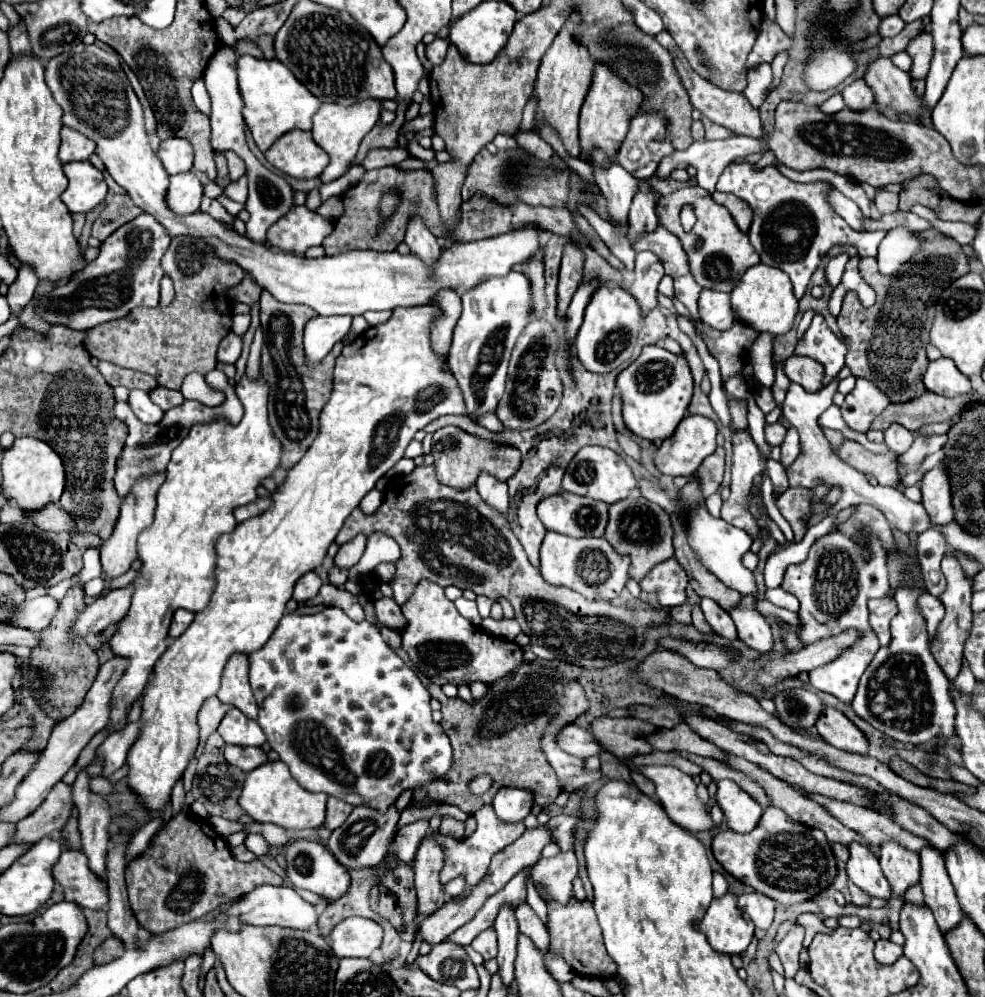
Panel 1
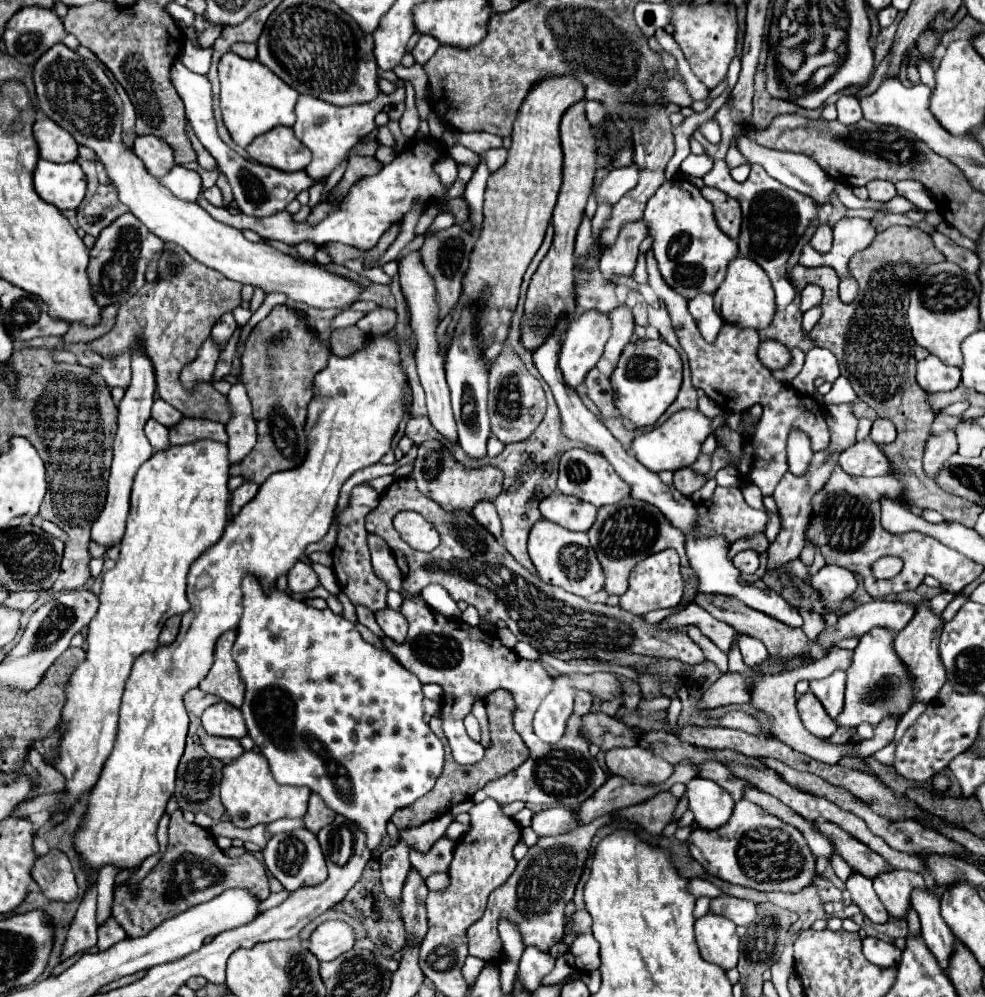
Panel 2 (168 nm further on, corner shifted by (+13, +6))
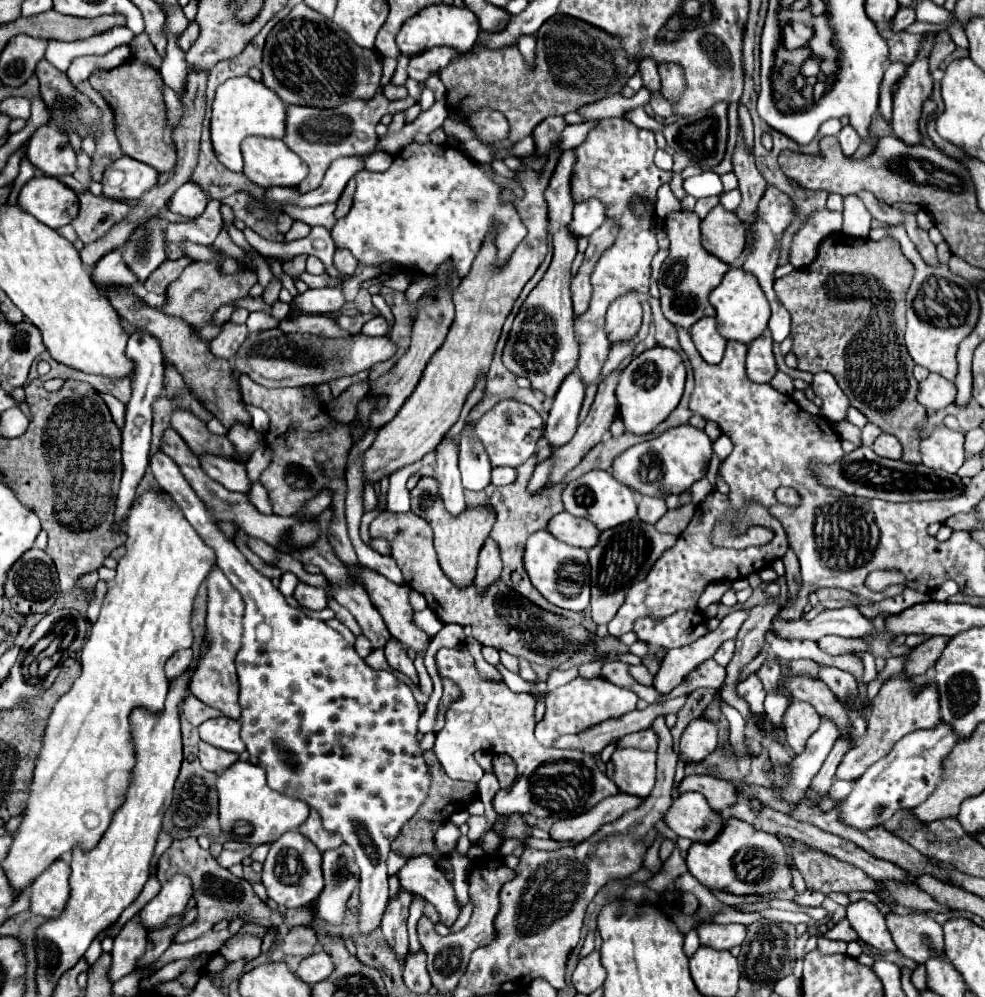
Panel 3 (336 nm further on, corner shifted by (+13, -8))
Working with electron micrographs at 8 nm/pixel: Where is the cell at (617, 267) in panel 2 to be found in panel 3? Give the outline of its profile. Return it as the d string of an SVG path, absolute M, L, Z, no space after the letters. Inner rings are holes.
M629 292L629 296L621 296L621 300L613 300L613 304L609 304L607 334L611 342L635 338L639 326L641 326L641 302L637 292Z

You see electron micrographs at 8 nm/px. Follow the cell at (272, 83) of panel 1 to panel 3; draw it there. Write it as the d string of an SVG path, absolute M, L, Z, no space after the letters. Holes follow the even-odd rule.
M237 76L233 80L227 80L217 88L211 114L211 138L217 158L233 172L241 172L243 170L241 142L247 136L283 138L285 116L287 116L287 106L281 104L281 98L277 98L273 90L265 88L263 82L255 82L249 76Z

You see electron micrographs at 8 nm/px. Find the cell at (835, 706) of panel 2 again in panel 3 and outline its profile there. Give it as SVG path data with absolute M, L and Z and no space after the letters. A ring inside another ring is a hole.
M821 718L821 726L809 738L805 752L791 760L791 784L787 788L773 786L783 796L783 800L787 800L791 806L795 806L801 798L805 798L805 790L809 788L813 776L823 766L837 736L839 736L837 724L833 724L833 720Z

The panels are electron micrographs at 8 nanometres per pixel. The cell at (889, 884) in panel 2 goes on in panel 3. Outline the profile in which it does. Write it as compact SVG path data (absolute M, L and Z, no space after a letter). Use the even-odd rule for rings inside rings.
M911 912L909 916L887 914L885 922L897 950L913 958L917 964L927 962L927 958L931 956L931 948L921 940L923 934L931 938L937 952L943 952L943 926L925 916L925 912Z

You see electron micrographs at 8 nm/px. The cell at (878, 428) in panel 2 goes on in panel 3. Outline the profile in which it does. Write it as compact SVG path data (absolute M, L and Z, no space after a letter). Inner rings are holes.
M881 434L873 444L873 452L881 458L901 458L901 444L895 436Z

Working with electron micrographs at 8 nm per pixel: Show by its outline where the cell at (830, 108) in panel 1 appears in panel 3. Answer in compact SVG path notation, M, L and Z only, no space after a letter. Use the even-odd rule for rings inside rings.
M833 118L833 120L827 120L827 122L821 124L819 134L821 134L821 136L837 136L839 130L841 130L841 122L839 122L837 118Z

